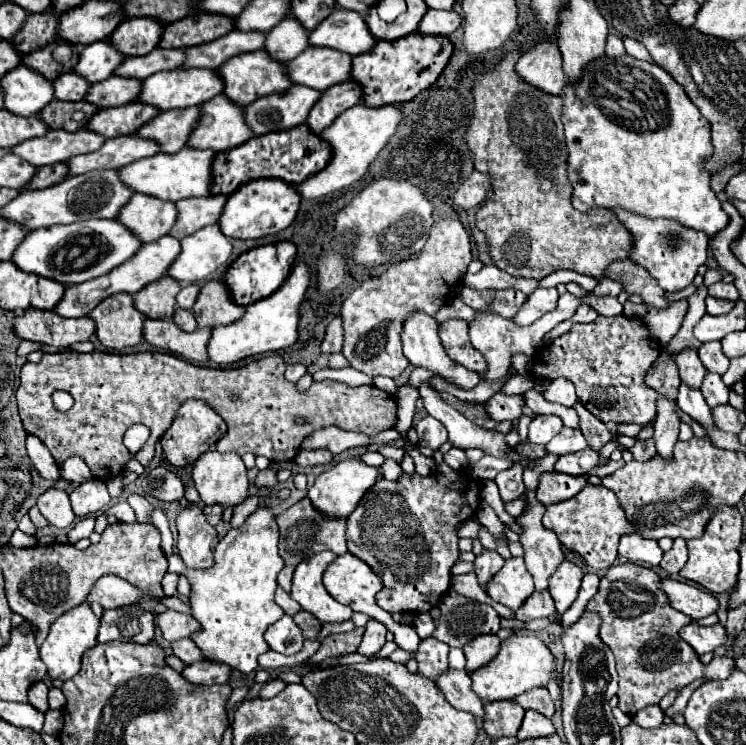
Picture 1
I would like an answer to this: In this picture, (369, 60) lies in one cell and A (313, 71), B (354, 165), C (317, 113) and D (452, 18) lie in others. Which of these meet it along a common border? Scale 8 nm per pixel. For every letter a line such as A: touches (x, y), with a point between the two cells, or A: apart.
A: touches (351, 67)
B: touches (380, 105)
C: touches (361, 87)
D: touches (433, 35)

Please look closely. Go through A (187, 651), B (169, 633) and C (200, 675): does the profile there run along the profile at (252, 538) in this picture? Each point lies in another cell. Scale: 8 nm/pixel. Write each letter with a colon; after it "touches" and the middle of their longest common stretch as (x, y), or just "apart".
A: touches (199, 648)
B: touches (199, 624)
C: touches (221, 663)

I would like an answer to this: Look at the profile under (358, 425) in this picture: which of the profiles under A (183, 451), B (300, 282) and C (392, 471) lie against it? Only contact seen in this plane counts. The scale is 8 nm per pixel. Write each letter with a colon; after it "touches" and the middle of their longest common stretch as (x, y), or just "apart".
A: touches (209, 407)
B: touches (266, 354)
C: apart

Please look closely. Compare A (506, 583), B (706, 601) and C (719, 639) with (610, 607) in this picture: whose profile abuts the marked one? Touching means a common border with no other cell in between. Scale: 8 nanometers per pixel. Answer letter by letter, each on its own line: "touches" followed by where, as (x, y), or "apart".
A: apart
B: touches (671, 604)
C: touches (687, 641)

